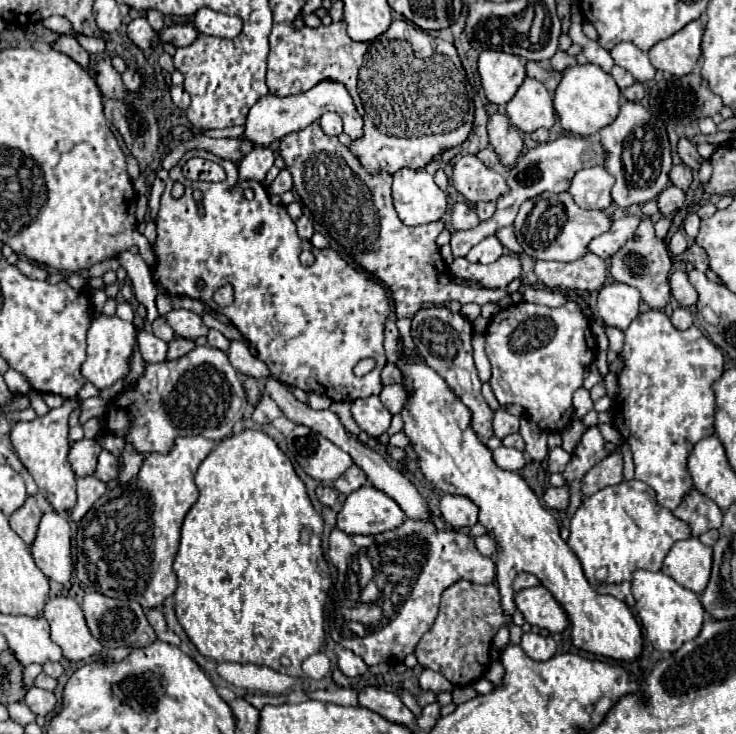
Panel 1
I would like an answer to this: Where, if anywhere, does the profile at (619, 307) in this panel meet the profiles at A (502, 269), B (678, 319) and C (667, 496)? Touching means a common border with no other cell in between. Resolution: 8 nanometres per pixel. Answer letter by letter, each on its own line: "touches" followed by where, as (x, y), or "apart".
A: apart
B: apart
C: touches (632, 320)

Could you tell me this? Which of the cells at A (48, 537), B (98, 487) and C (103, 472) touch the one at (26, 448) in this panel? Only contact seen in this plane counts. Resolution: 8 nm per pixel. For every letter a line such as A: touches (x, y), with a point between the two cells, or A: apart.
A: touches (59, 512)
B: touches (76, 495)
C: apart

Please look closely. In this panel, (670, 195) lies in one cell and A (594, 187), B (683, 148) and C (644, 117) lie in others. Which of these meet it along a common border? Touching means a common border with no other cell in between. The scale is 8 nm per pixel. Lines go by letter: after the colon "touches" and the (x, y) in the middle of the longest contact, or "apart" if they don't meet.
A: apart
B: apart
C: touches (662, 190)

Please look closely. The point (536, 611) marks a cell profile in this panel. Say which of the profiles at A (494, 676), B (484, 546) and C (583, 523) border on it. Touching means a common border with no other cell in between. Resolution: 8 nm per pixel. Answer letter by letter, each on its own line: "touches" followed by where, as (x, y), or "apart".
A: apart
B: apart
C: apart

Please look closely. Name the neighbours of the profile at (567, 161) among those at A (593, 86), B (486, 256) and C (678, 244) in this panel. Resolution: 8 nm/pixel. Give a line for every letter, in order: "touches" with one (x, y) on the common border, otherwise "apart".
A: touches (580, 135)
B: touches (478, 243)
C: apart

